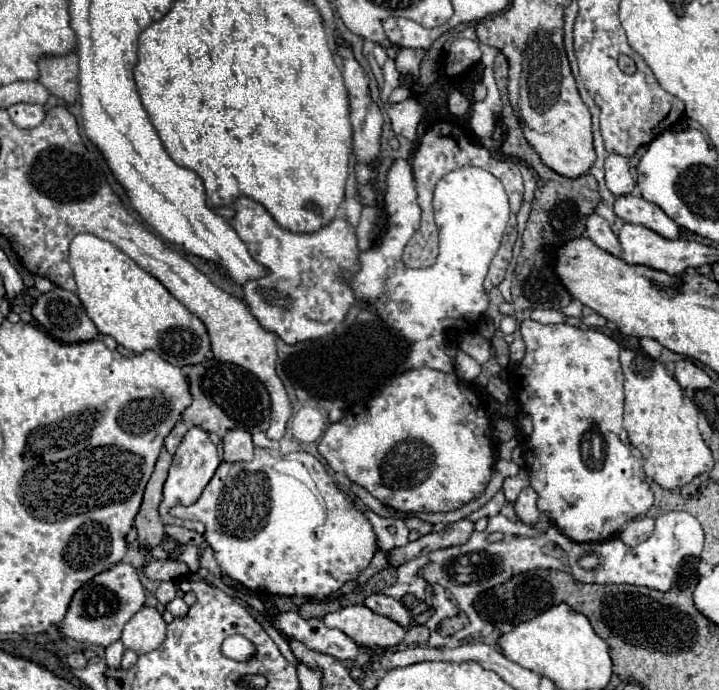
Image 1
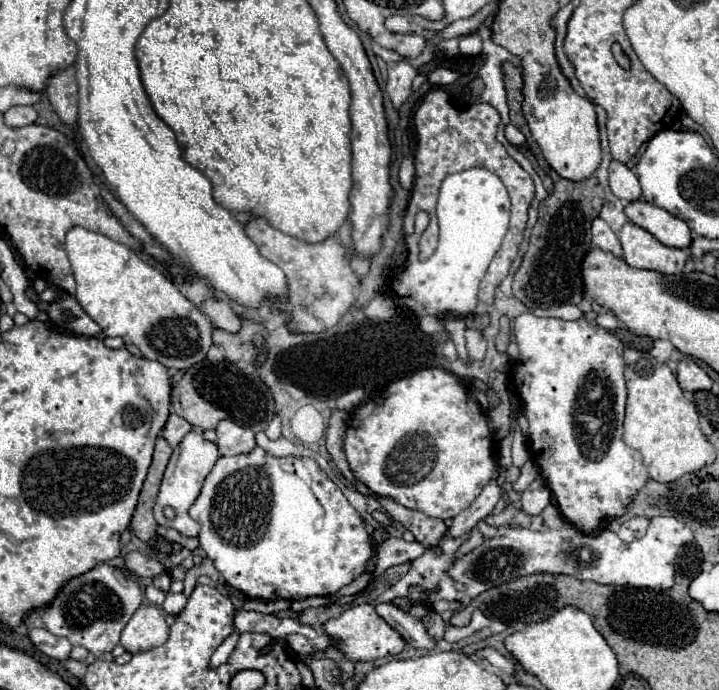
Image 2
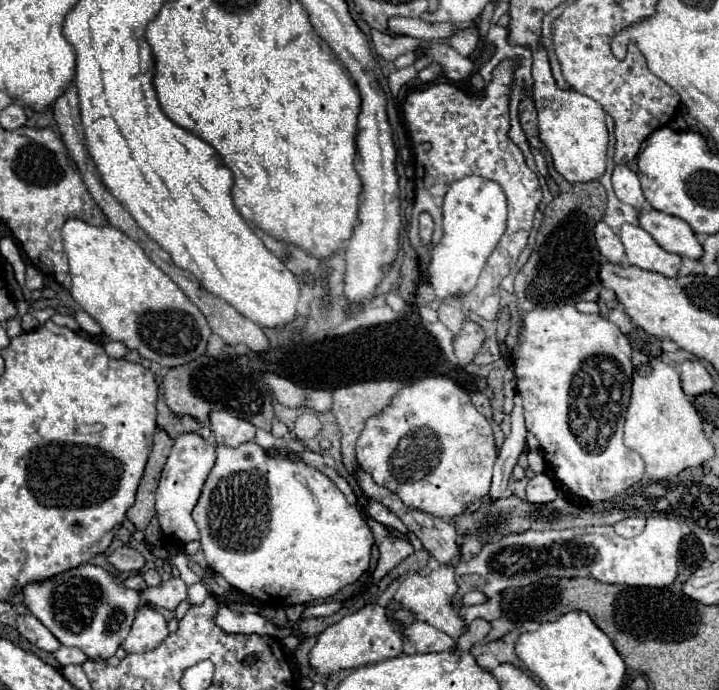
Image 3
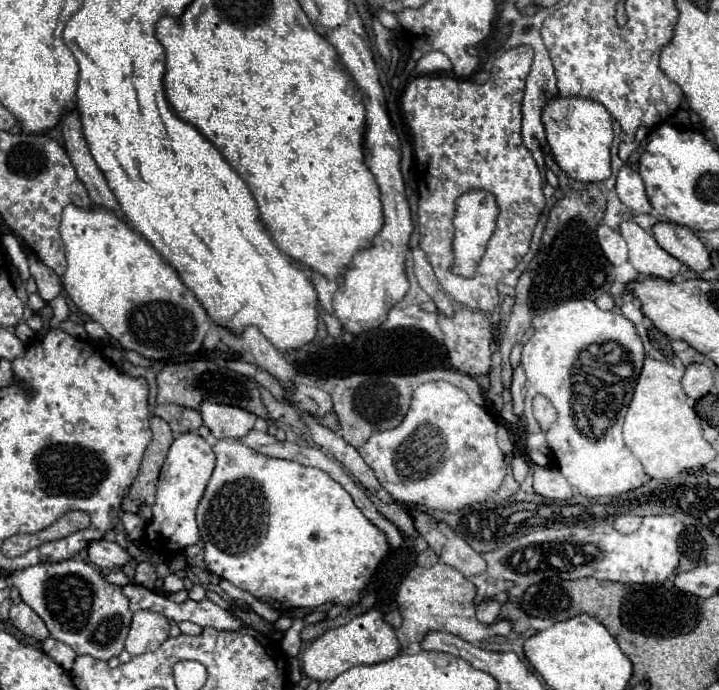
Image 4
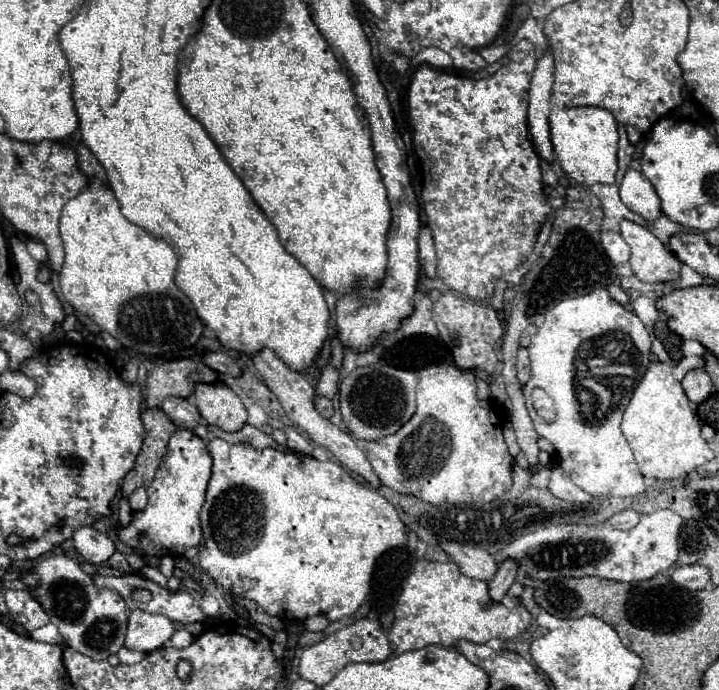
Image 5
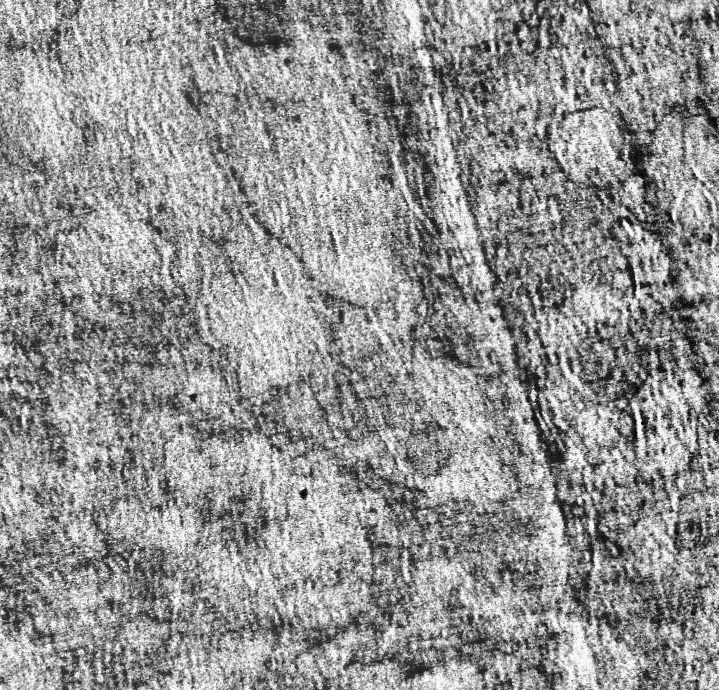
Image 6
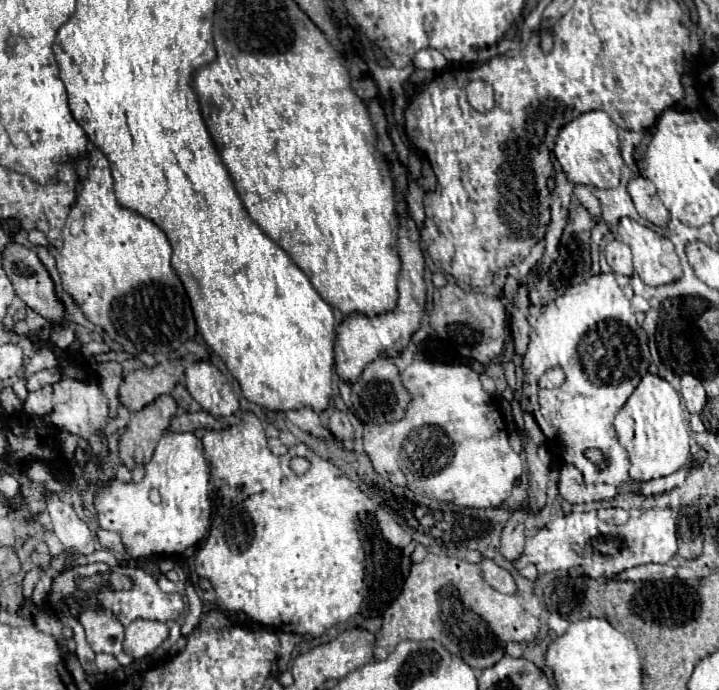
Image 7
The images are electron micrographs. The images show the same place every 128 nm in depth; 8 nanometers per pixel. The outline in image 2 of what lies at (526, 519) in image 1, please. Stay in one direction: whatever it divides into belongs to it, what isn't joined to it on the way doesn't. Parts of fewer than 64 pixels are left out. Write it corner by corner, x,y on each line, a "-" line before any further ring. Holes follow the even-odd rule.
536,478
524,492
520,500
520,508
530,516
540,514
550,504
550,488
542,478

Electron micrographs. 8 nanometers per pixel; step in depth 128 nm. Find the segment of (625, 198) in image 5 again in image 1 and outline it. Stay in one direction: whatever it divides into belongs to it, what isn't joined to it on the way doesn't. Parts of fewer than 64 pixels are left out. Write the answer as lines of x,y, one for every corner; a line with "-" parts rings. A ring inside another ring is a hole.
608,154
604,160
604,168
606,168
606,186
614,196
624,196
634,190
634,180
626,156

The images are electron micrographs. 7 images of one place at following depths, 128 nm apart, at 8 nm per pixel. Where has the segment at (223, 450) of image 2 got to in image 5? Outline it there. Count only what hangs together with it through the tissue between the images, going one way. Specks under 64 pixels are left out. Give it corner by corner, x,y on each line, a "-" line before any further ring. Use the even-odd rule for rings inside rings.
198,384
192,396
200,416
226,432
238,432
248,420
248,412
240,398
224,384

